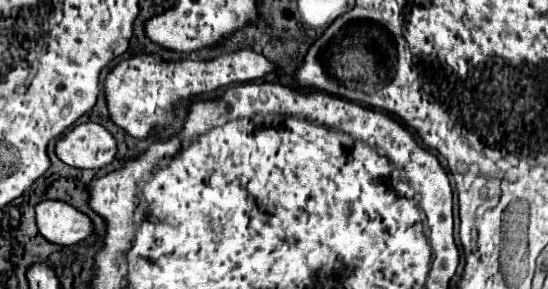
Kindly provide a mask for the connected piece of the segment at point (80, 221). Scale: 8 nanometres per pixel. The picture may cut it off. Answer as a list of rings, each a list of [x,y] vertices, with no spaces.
[[[44,200],[36,204],[36,226],[40,234],[54,244],[70,246],[92,234],[92,222],[66,202]]]

